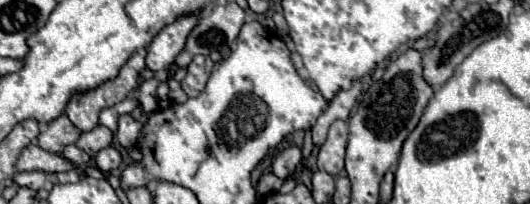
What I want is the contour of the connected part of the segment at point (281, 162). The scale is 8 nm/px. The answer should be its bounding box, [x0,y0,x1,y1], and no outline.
[273,146,301,180]

